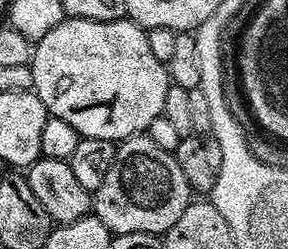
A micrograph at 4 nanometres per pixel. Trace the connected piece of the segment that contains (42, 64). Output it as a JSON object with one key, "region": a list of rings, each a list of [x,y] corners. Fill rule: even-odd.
{"region":[[[67,17],[40,39],[32,50],[28,63],[32,72],[33,91],[46,106],[47,115],[72,124],[79,136],[99,138],[115,144],[133,134],[149,131],[152,120],[163,117],[164,96],[171,86],[170,72],[164,63],[152,56],[148,48],[147,31],[129,17],[111,22]]]}

